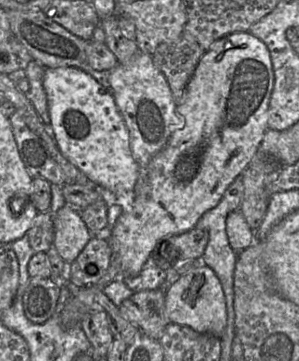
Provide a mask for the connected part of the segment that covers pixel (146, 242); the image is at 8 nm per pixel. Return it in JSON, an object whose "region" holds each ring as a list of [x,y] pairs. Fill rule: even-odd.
{"region":[[[249,31],[226,35],[216,40],[203,54],[187,84],[182,102],[176,107],[177,114],[184,118],[184,127],[175,129],[165,147],[152,157],[146,168],[140,169],[132,205],[119,216],[107,240],[112,252],[120,258],[124,277],[140,274],[161,239],[195,228],[203,214],[218,205],[234,179],[242,175],[268,130],[273,86],[274,72],[269,49]]]}

